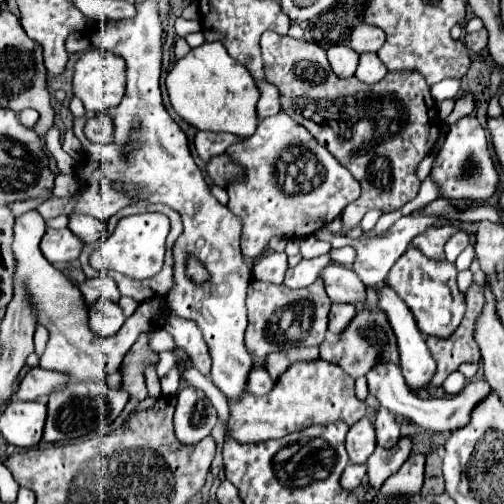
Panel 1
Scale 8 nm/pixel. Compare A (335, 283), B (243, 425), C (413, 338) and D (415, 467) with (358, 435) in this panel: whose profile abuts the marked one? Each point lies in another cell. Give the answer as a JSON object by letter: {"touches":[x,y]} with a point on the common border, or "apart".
{"A":"apart","B":{"touches":[358,420]},"C":"apart","D":"apart"}

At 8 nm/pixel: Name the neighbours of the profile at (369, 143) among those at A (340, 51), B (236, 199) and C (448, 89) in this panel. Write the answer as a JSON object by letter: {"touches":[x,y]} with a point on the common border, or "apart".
{"A":{"touches":[332,70]},"B":{"touches":[331,154]},"C":{"touches":[431,95]}}

